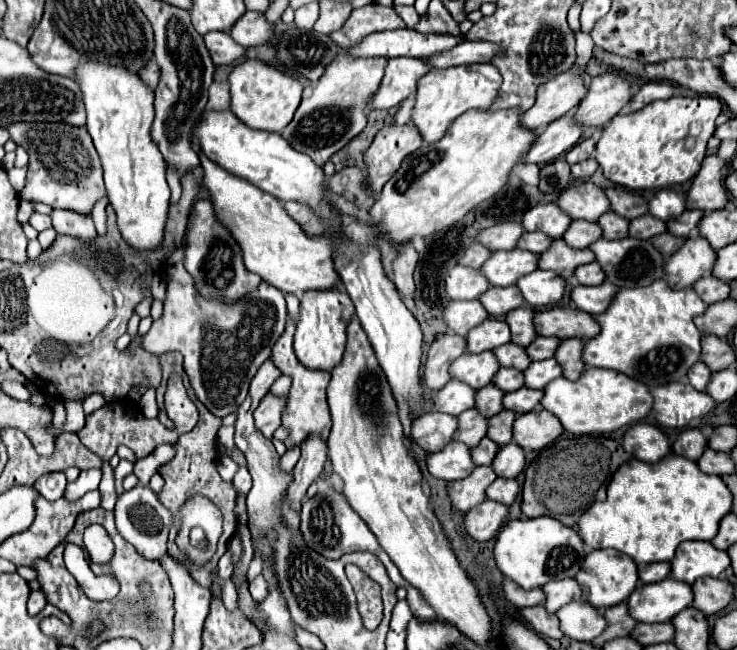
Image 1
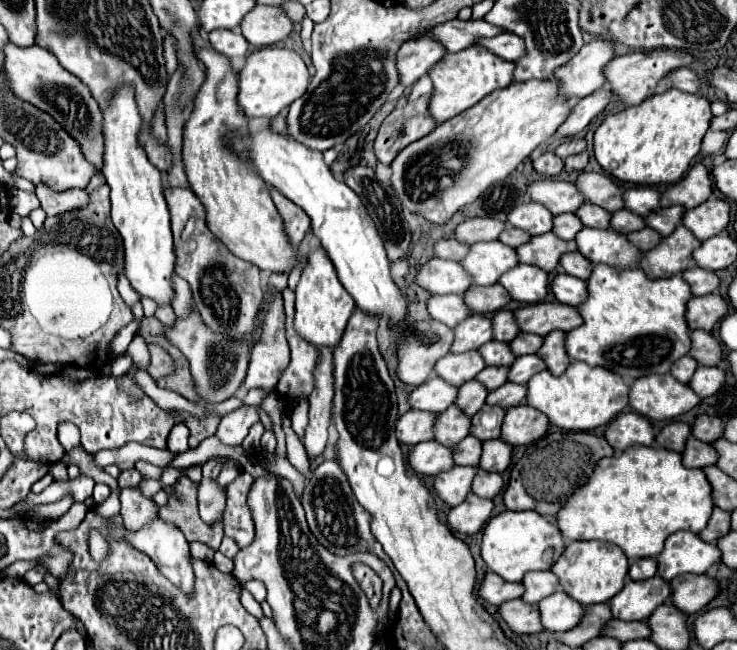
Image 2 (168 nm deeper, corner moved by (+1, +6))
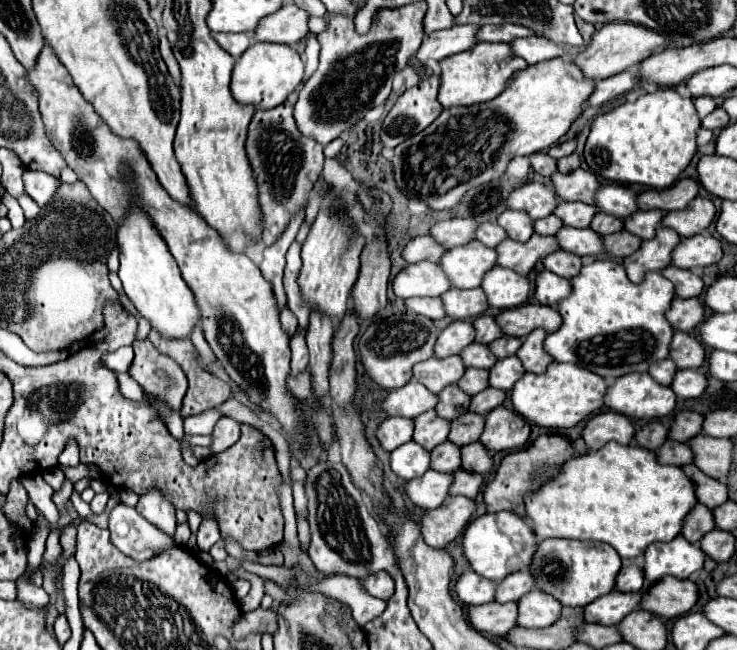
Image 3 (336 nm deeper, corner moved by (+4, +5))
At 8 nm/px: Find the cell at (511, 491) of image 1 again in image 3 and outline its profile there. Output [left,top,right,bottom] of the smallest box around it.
[450,470,484,498]

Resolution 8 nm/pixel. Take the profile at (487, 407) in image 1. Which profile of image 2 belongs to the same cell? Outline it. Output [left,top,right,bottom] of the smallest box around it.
[455,379,487,417]

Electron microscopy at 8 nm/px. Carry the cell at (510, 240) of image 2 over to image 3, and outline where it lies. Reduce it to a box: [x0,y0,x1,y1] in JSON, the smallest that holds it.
[476,224,508,248]

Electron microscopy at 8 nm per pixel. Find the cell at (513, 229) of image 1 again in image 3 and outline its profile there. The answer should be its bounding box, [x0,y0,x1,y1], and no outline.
[430,218,478,248]

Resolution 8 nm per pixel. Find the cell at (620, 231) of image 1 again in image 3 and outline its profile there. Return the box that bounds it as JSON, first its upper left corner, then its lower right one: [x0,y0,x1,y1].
[554,202,598,228]

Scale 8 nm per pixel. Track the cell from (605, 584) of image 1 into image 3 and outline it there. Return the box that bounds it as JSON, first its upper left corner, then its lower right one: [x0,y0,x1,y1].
[528,538,620,606]

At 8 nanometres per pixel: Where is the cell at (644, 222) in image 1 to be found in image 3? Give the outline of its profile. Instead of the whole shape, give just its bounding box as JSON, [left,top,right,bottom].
[590,212,624,236]

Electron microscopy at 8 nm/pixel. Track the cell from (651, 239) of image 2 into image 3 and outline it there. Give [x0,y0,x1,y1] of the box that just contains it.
[604,230,642,258]

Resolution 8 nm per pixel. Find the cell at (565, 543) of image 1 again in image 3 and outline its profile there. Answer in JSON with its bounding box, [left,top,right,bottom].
[464,512,538,582]

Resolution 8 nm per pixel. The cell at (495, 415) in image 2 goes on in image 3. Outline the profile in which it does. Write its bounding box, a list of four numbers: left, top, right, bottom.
[450,412,484,446]

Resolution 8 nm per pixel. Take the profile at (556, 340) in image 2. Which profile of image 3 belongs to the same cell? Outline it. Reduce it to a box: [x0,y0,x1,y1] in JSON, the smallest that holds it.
[516,328,554,374]

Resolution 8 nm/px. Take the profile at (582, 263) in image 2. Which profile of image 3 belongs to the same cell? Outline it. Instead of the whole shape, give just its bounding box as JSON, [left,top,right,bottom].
[542,250,582,280]

